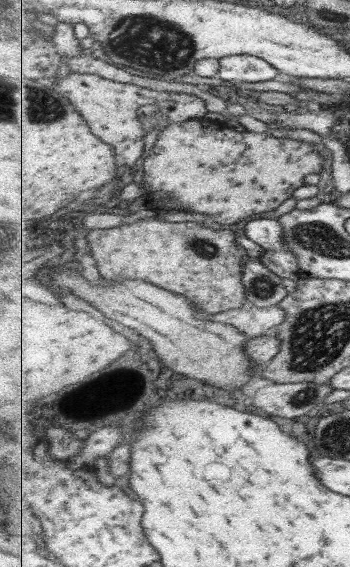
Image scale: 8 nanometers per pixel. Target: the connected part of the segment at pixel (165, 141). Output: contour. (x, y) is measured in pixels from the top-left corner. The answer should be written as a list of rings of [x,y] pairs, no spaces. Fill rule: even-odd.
[[[195,118],[184,122],[169,123],[159,132],[155,147],[145,161],[145,181],[147,187],[155,191],[153,199],[159,199],[163,193],[179,195],[179,205],[187,211],[213,215],[221,225],[231,225],[247,220],[251,215],[259,215],[265,211],[277,209],[283,201],[287,201],[295,189],[303,187],[307,175],[321,173],[323,163],[329,158],[319,144],[293,140],[290,138],[263,137],[257,133],[237,133],[225,123],[205,118]],[[209,175],[215,179],[215,195],[213,199],[219,203],[209,203]]]

